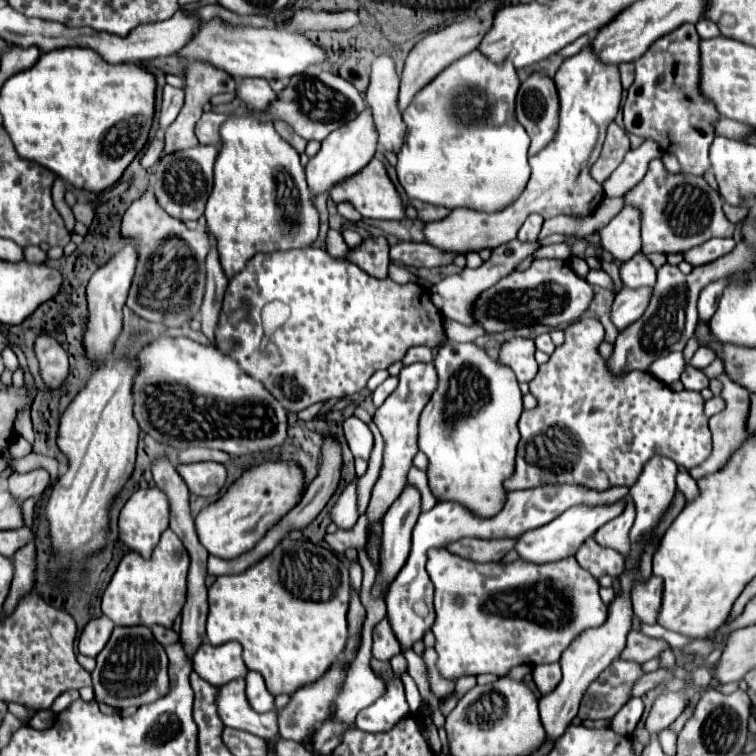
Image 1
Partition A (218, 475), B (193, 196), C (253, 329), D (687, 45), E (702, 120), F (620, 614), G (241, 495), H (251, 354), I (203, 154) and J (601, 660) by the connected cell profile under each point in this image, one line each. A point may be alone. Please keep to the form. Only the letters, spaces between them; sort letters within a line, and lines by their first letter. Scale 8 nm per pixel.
A
B I
C H
D E
F J
G

